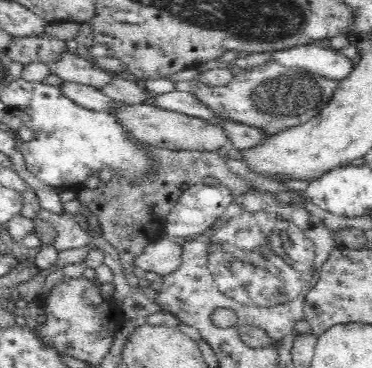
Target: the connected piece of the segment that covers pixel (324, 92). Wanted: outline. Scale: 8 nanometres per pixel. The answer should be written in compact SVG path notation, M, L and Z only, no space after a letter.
M272 60L259 66L240 70L234 79L219 86L202 80L190 80L190 93L206 104L214 118L222 122L239 123L261 131L263 135L276 135L318 115L332 99L339 81L330 80L313 71L288 66Z

